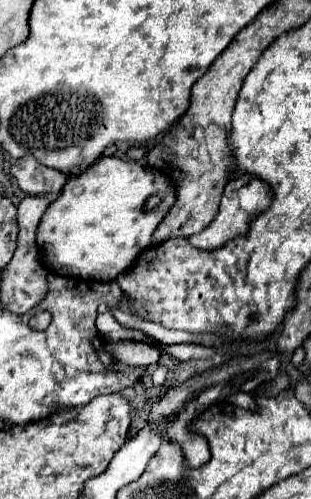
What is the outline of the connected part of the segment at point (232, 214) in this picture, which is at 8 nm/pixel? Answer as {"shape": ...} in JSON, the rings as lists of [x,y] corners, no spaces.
{"shape":[[[239,175],[229,181],[229,185],[225,187],[223,199],[221,199],[221,209],[219,209],[217,217],[213,219],[213,223],[207,229],[203,229],[201,233],[187,237],[187,241],[193,247],[213,251],[213,249],[221,249],[221,245],[225,245],[227,241],[249,233],[249,225],[255,215],[243,211],[237,201],[237,189],[243,183],[247,183],[249,177],[251,175]]]}

